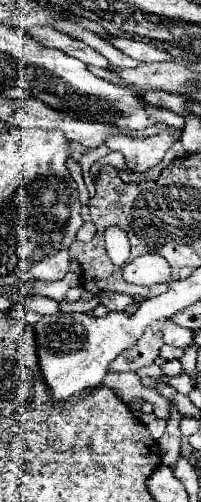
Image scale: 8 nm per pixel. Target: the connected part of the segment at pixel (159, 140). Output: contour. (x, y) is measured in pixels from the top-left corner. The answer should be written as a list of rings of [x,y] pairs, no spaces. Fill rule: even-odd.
[[[159,134],[143,139],[111,136],[105,144],[112,151],[121,152],[126,164],[135,168],[135,172],[145,172],[163,160],[167,148],[173,144],[173,136]]]

